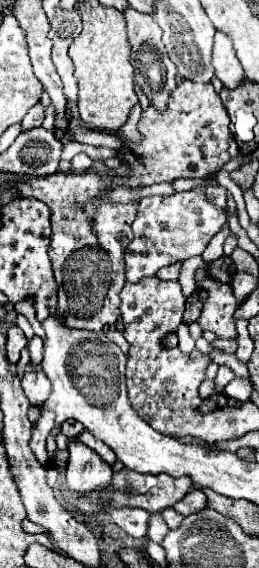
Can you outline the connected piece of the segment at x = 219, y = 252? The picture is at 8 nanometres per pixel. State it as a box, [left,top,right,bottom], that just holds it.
[201,227,231,263]

